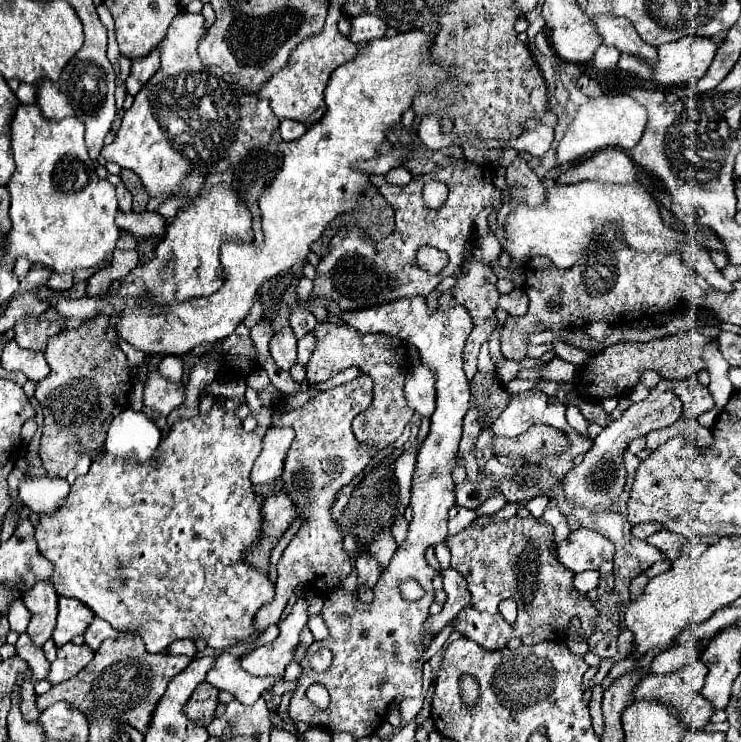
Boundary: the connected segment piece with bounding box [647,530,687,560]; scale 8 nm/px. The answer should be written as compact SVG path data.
M659 530L657 534L649 536L647 542L649 542L651 546L659 548L661 554L663 554L667 560L677 560L677 558L679 558L679 550L681 550L681 546L683 546L687 540L685 540L683 536L679 536L679 534L669 532L669 530Z

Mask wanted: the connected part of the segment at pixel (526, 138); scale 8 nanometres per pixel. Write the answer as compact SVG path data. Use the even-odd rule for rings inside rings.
M539 124L535 128L527 128L519 138L509 140L509 148L515 148L519 152L529 152L531 156L541 158L553 142L553 128Z

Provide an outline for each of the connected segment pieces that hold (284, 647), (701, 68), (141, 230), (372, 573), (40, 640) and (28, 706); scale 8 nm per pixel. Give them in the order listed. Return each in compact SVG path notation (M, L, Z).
M299 598L291 614L281 622L279 636L271 644L265 644L255 652L245 654L245 658L239 658L241 668L253 676L281 676L291 660L301 662L301 658L305 656L305 650L299 648L299 634L305 626L307 602Z
M689 34L677 42L661 44L657 50L659 60L653 80L661 86L675 86L705 76L717 54L717 42L713 38L697 38L697 34Z
M119 212L117 226L129 230L135 238L159 238L165 234L167 220L157 212Z
M363 552L357 562L355 562L355 570L357 570L357 580L361 584L365 584L367 588L373 588L379 580L379 566L377 566L377 560L369 554L369 552Z
M37 582L25 596L25 606L31 610L31 622L27 634L37 646L43 646L51 638L57 618L57 592L51 582Z
M27 678L23 684L21 684L21 712L23 712L23 716L25 716L25 720L35 720L35 718L39 718L39 710L37 710L37 706L35 706L35 692L33 692L33 680L31 678Z

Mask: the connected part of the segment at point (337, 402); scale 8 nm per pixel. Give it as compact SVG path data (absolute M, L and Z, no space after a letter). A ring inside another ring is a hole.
M363 374L363 376L359 376L359 378L355 378L355 380L347 382L347 384L317 392L303 406L299 406L295 410L289 410L285 414L279 414L279 412L273 410L273 416L271 416L273 424L287 424L287 426L291 426L295 430L295 440L291 442L291 446L287 450L287 458L285 458L285 468L283 468L283 474L281 474L281 480L283 480L283 492L289 494L289 498L295 504L297 518L301 518L301 528L297 530L297 534L293 536L293 540L289 542L289 546L285 548L285 552L283 552L283 556L281 556L281 560L277 564L277 574L279 576L277 576L277 584L275 584L275 600L271 604L263 606L257 612L255 624L257 624L259 632L263 632L267 626L279 622L281 612L287 606L287 600L293 596L293 592L295 592L295 588L299 584L311 584L311 586L315 586L315 590L319 594L327 594L327 592L339 588L343 584L343 580L351 572L351 560L343 552L343 538L341 538L341 532L337 528L337 522L331 516L331 504L333 504L337 492L345 484L349 484L371 462L371 458L377 454L375 446L359 442L353 436L353 432L351 432L353 418L371 404L371 398L373 398L373 382L371 382L369 376Z

